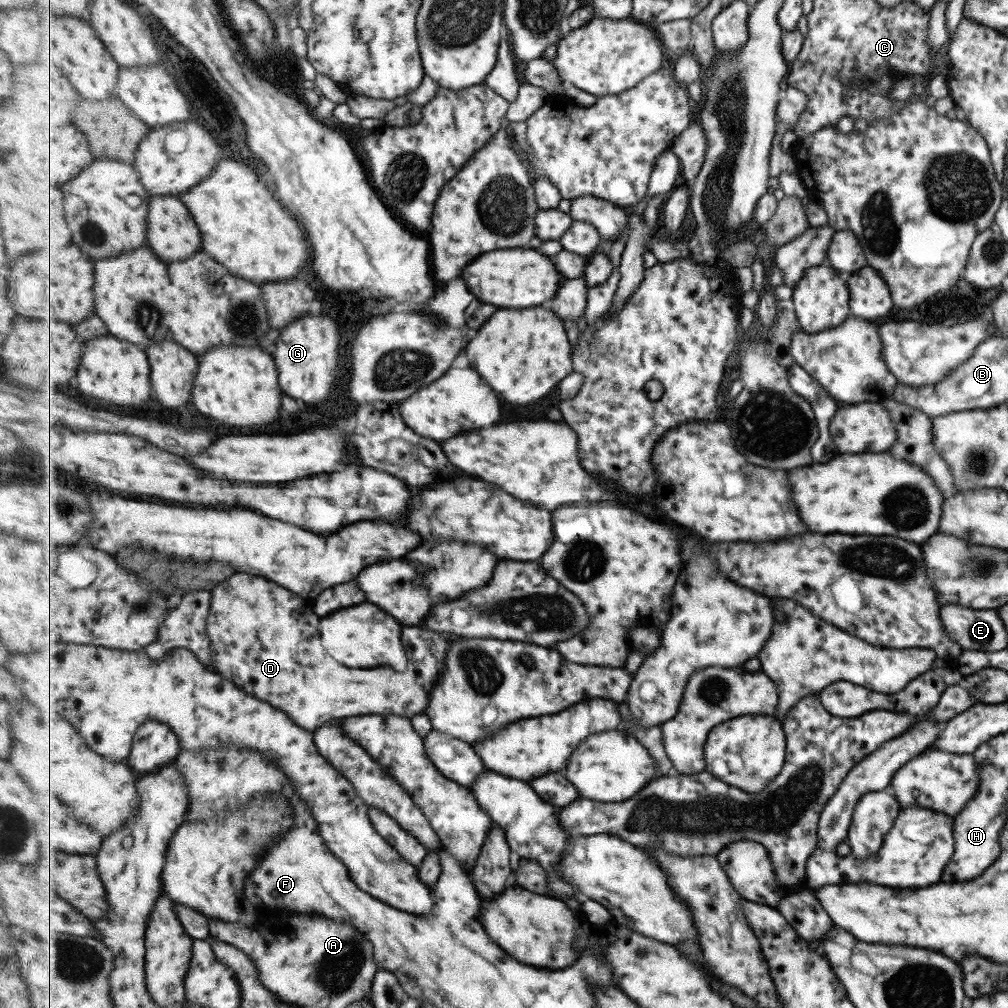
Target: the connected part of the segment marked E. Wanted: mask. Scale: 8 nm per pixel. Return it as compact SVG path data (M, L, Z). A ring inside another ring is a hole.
M947 603L938 610L943 631L970 651L995 652L1007 648L1007 631L997 610L971 609Z

